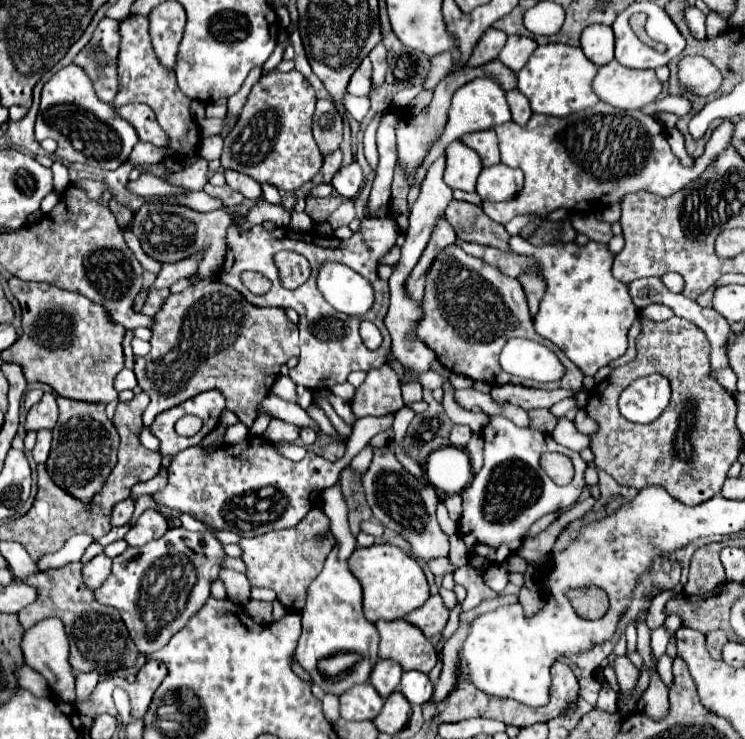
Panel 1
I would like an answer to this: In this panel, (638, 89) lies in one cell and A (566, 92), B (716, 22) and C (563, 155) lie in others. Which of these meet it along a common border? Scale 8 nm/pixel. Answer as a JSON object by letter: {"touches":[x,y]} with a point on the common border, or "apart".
{"A":{"touches":[592,86]},"B":"apart","C":{"touches":[619,108]}}

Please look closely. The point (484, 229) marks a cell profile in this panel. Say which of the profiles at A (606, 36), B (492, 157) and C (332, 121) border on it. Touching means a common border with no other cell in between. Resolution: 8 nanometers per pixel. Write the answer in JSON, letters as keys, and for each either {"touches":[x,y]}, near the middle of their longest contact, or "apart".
{"A":"apart","B":"apart","C":"apart"}

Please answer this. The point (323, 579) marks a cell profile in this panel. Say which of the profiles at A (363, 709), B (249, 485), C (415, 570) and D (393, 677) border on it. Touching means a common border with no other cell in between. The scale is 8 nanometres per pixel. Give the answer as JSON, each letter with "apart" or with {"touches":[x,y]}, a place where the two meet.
{"A":{"touches":[352,686]},"B":{"touches":[327,488]},"C":{"touches":[360,585]},"D":{"touches":[371,672]}}

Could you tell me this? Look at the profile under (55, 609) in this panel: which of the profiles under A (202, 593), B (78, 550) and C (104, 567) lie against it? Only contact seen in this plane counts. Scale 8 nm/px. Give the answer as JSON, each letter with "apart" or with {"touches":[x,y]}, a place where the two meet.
{"A":{"touches":[121,618]},"B":{"touches":[60,566]},"C":{"touches":[83,579]}}

